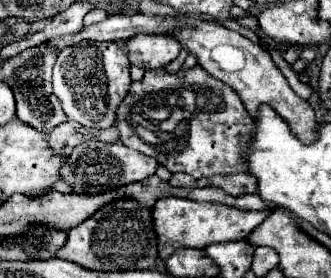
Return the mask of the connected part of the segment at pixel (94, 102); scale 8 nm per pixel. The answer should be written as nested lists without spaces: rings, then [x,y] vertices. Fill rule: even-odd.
[[[84,40],[84,44],[72,44],[72,48],[64,48],[64,52],[58,54],[52,76],[54,92],[60,98],[68,120],[76,120],[88,128],[108,128],[114,124],[116,108],[128,94],[130,82],[126,40],[114,40],[108,44]],[[100,58],[104,70],[100,70]]]

